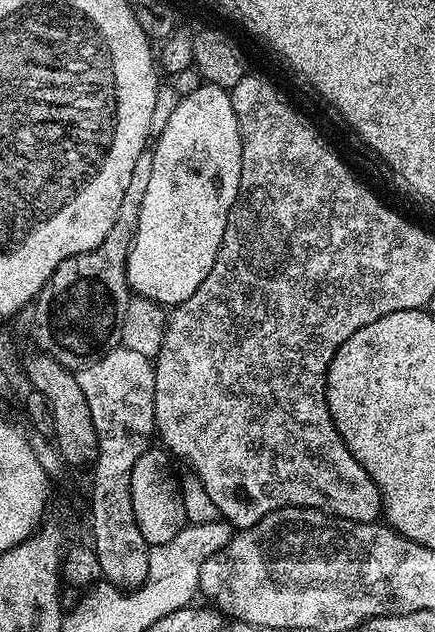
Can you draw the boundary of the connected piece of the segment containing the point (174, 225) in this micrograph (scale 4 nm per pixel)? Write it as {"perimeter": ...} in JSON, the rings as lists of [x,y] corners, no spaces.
{"perimeter":[[[203,82],[196,93],[178,99],[175,104],[158,135],[158,144],[152,147],[152,178],[148,180],[144,201],[140,201],[136,237],[126,258],[126,281],[131,292],[166,309],[188,301],[200,289],[200,281],[208,277],[220,253],[230,208],[238,196],[242,168],[242,134],[227,88]]]}

